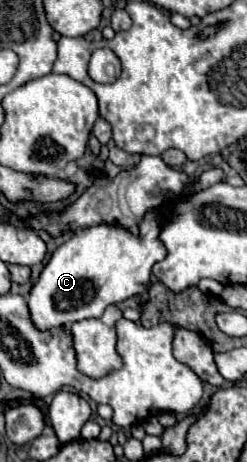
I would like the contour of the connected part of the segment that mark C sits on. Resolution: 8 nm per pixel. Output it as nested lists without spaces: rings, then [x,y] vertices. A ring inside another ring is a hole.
[[[157,211],[147,213],[139,237],[127,233],[119,225],[97,225],[77,231],[69,241],[59,245],[27,297],[33,325],[39,331],[49,331],[67,323],[97,319],[107,305],[143,293],[151,283],[151,267],[167,255],[163,243],[157,239],[163,219],[165,215]]]

